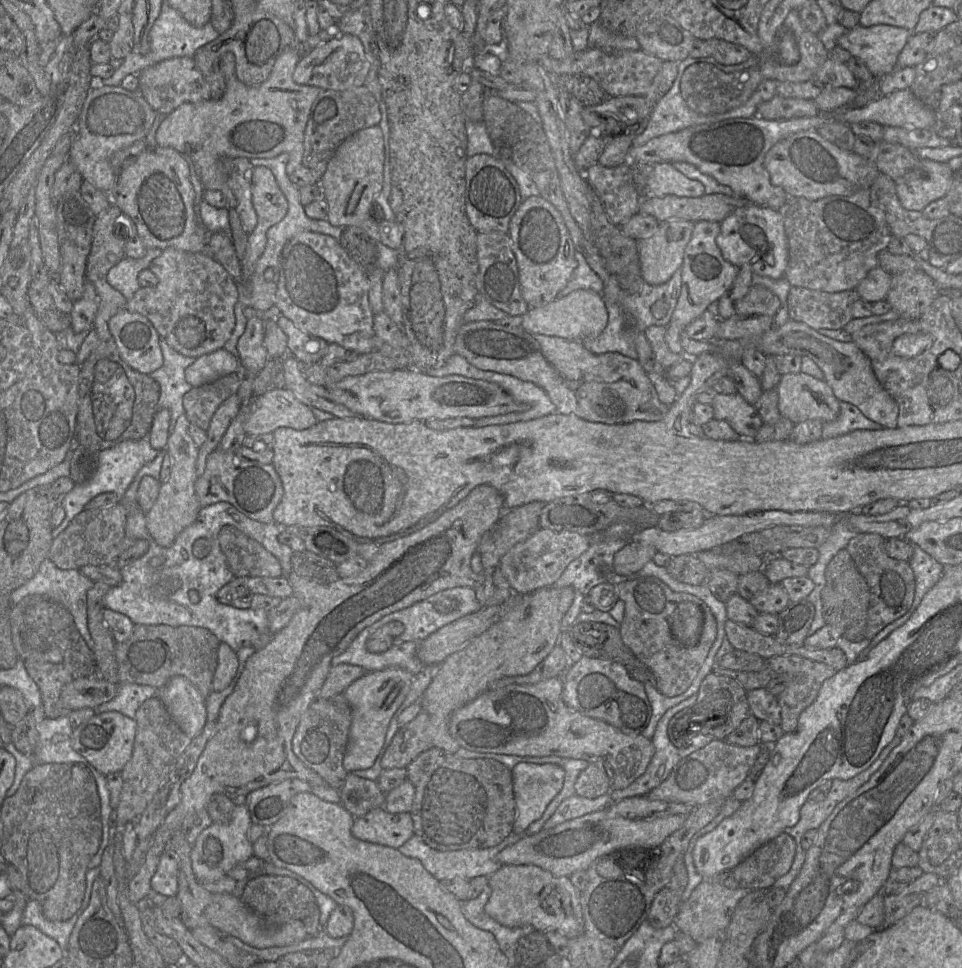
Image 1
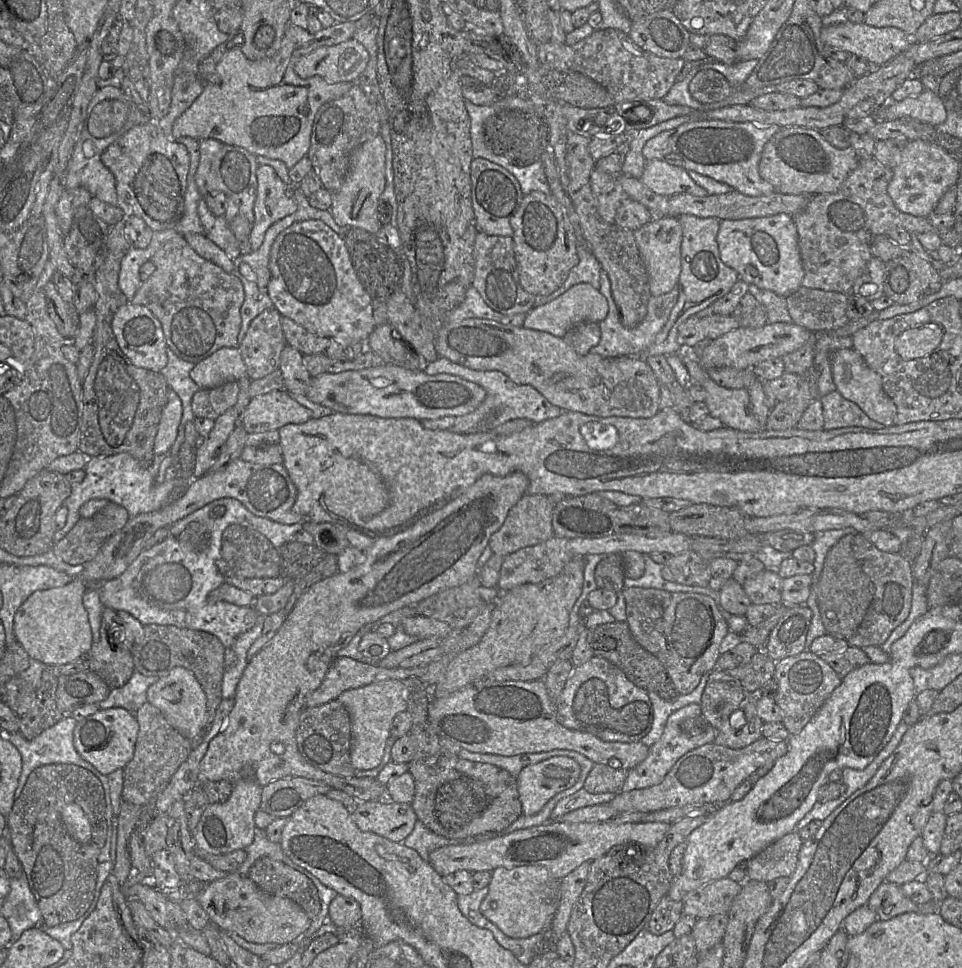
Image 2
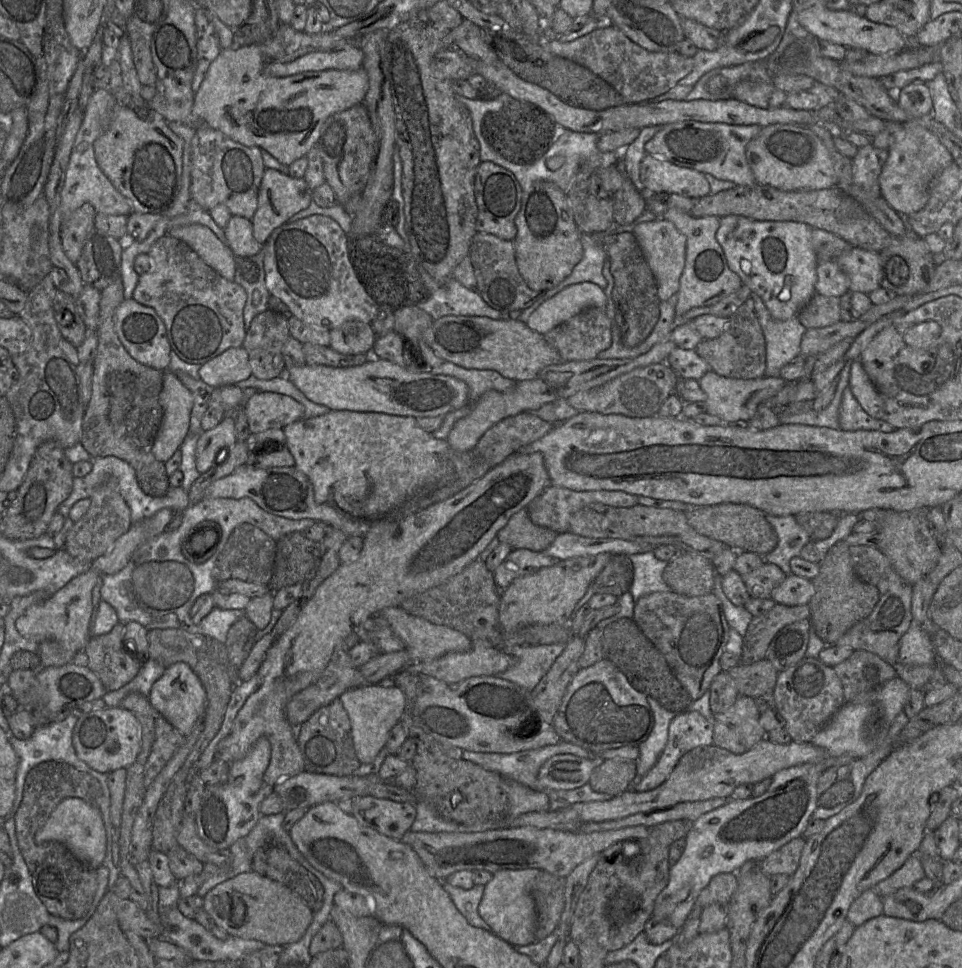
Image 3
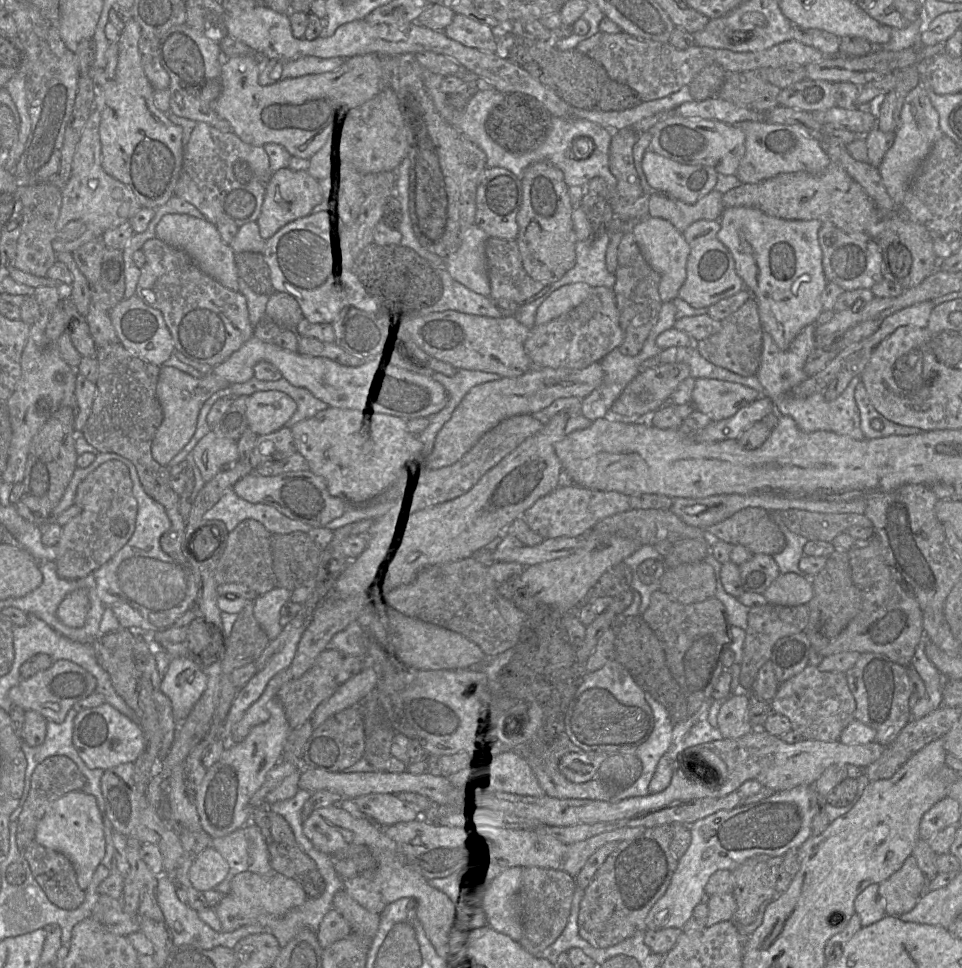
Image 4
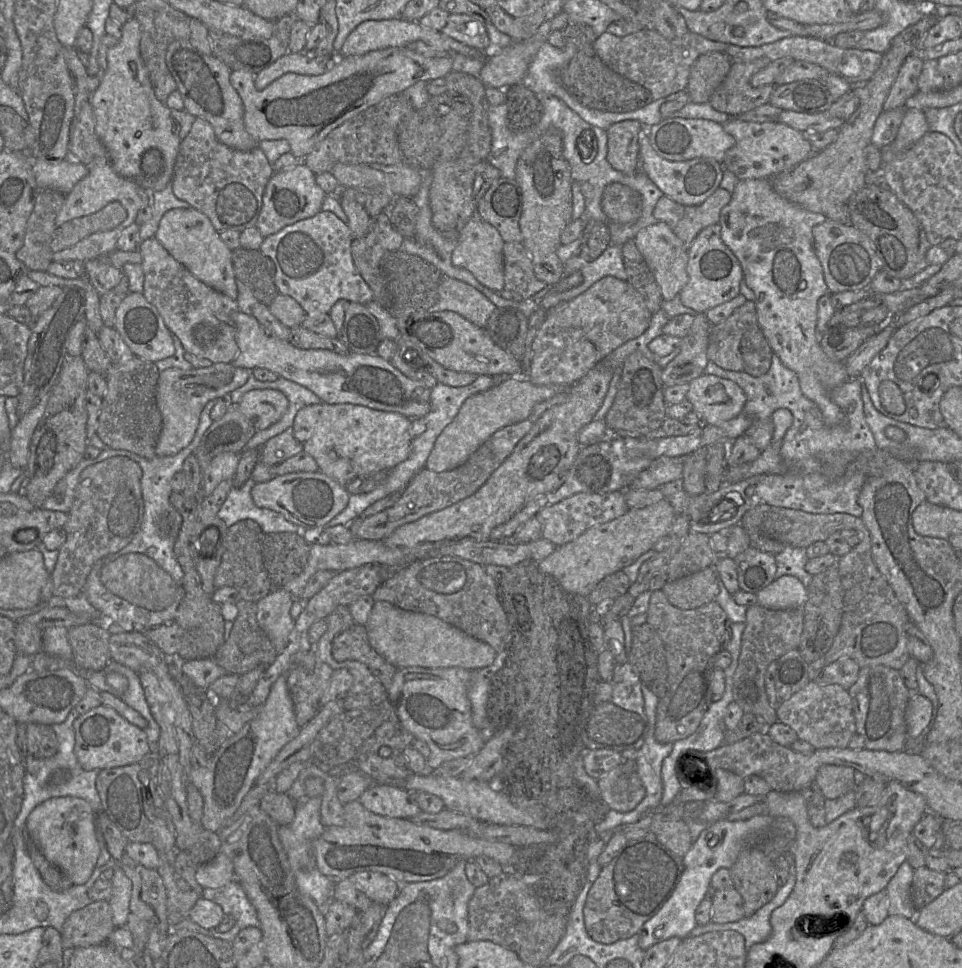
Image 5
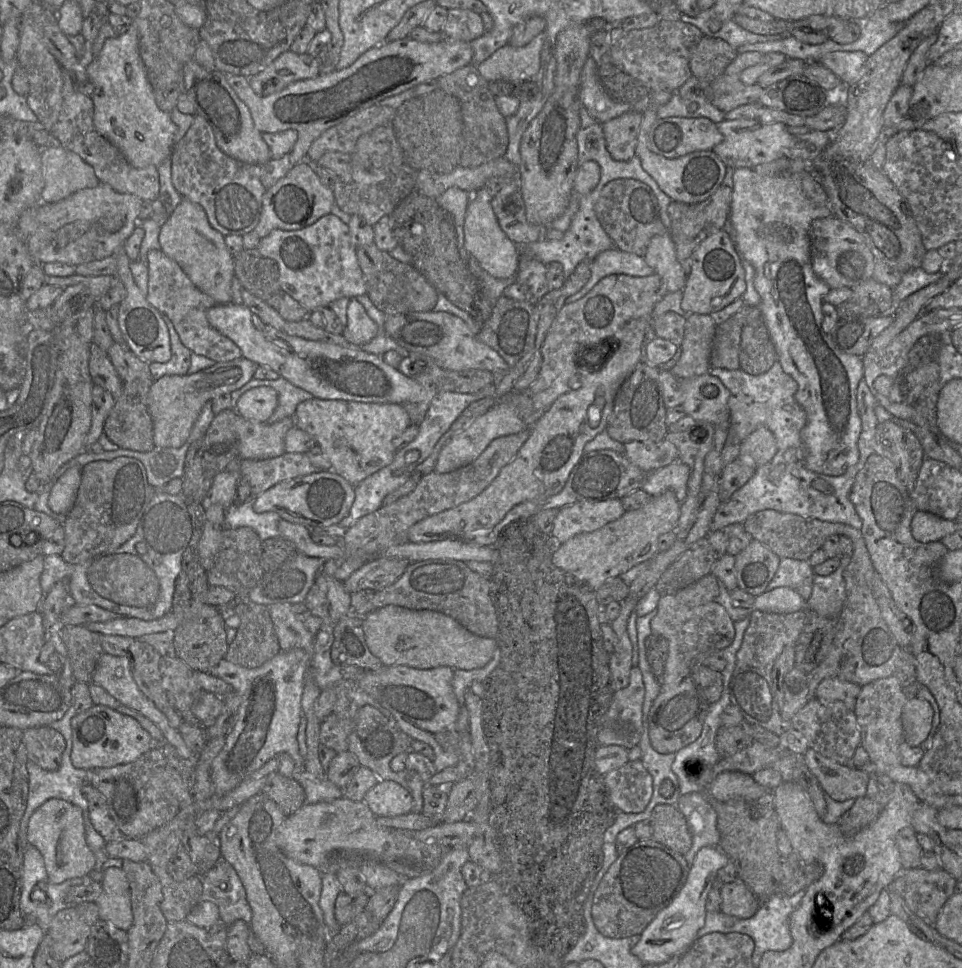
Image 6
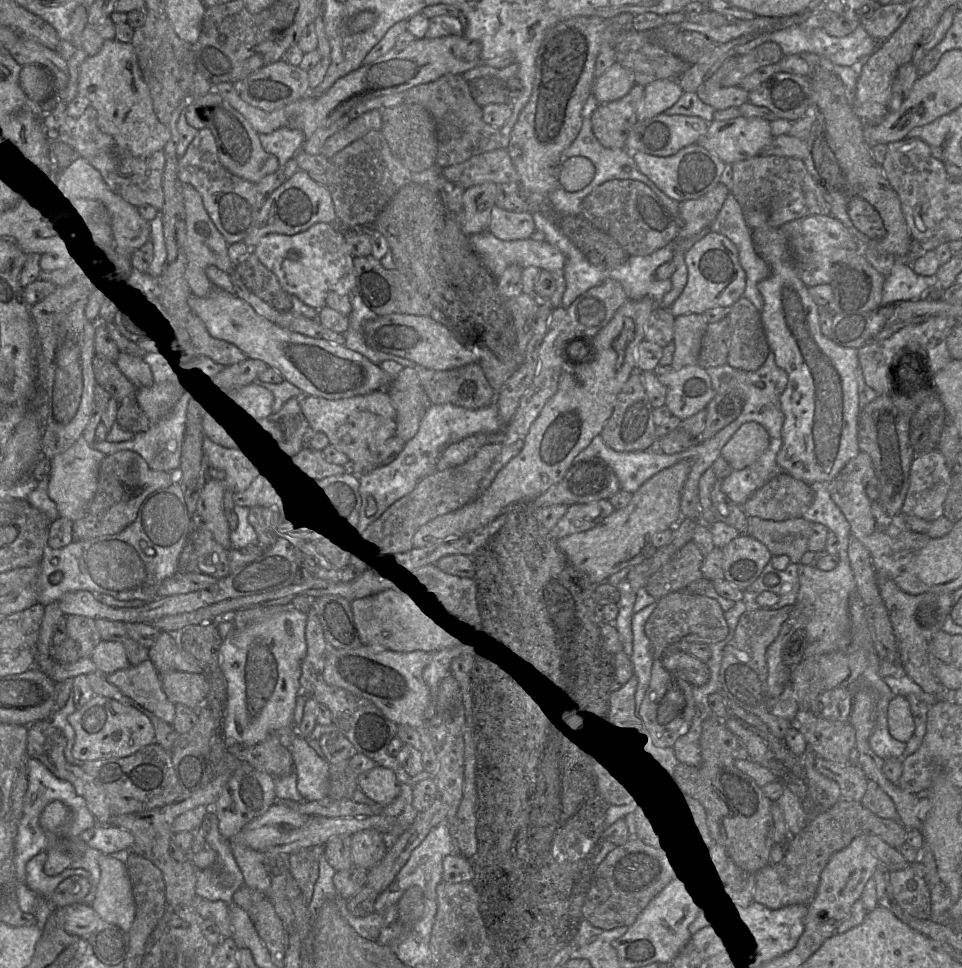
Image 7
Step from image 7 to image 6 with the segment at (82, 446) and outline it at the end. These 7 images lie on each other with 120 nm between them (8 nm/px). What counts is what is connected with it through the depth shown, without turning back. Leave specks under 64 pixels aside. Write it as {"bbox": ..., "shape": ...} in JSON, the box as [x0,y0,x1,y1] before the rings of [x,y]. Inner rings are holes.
{"bbox":[49,468,82,514],"shape":[[[68,468],[52,486],[49,506],[58,514],[67,514],[72,508],[81,483],[82,468]]]}

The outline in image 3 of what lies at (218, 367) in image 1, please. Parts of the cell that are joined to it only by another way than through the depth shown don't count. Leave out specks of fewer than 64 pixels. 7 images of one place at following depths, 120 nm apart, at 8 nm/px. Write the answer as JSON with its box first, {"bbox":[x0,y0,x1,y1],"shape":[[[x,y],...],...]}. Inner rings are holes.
{"bbox":[199,346,251,388],"shape":[[[242,346],[225,350],[199,369],[200,379],[213,388],[236,385],[251,375],[248,353]]]}

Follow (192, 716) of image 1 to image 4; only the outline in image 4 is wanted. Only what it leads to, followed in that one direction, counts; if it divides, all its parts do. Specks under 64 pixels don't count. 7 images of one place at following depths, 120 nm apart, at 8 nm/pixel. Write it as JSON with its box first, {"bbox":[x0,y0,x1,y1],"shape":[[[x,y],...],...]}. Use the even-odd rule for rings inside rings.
{"bbox":[161,657,208,722],"shape":[[[172,657],[162,676],[161,691],[170,699],[174,718],[183,722],[207,687],[208,677],[191,659]]]}

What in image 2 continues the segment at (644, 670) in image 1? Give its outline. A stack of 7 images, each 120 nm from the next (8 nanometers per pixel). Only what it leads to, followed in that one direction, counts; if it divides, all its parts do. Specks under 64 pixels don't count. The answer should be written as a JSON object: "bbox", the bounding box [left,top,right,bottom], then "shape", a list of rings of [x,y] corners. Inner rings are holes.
{"bbox":[587,621,680,700],"shape":[[[626,621],[605,623],[589,629],[587,642],[594,656],[602,657],[617,666],[636,686],[647,692],[655,692],[664,700],[674,700],[680,695],[663,664],[635,641]]]}

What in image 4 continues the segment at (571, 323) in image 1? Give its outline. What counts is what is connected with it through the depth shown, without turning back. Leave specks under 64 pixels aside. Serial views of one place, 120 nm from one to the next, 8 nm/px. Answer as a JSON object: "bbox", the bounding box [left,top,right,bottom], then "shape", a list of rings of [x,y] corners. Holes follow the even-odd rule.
{"bbox":[535,283,591,325],"shape":[[[586,283],[565,285],[553,292],[538,308],[535,325],[547,323],[579,305],[591,293]]]}

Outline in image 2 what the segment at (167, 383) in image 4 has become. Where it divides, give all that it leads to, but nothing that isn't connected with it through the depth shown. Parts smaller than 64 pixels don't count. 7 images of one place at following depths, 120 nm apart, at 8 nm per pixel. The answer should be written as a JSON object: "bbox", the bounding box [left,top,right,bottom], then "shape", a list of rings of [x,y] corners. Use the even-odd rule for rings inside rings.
{"bbox":[154,387,182,455],"shape":[[[168,387],[167,401],[163,408],[157,435],[154,440],[155,455],[165,454],[171,449],[177,438],[182,412],[180,397]]]}

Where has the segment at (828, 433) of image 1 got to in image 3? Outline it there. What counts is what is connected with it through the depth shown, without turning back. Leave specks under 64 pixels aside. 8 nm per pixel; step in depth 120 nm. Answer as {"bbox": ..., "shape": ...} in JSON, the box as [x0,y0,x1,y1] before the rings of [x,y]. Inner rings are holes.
{"bbox":[839,389,896,433],"shape":[[[850,389],[843,391],[839,410],[839,427],[843,431],[867,430],[884,433],[892,432],[896,429],[888,422],[875,419],[866,413]]]}

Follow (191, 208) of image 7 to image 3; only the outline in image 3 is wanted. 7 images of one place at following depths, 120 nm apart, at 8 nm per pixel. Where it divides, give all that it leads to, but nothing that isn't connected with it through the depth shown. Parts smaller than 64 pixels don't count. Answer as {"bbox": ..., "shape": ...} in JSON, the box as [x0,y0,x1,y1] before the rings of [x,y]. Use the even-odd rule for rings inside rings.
{"bbox":[167,224,236,280],"shape":[[[200,224],[177,226],[167,234],[184,241],[223,278],[234,280],[236,256],[208,227]]]}

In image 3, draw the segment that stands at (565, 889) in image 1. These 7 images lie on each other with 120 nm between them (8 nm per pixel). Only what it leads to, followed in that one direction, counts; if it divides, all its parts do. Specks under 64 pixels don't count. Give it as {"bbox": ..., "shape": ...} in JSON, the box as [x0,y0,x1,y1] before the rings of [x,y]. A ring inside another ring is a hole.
{"bbox":[479,868,541,946],"shape":[[[537,868],[499,870],[485,885],[479,914],[495,935],[512,946],[525,946],[536,941],[537,911],[532,885],[541,871]]]}

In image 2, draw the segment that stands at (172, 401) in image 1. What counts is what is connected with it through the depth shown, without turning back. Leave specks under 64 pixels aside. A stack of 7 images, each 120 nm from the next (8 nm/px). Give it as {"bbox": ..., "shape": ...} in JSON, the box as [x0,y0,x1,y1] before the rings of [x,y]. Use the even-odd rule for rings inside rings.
{"bbox":[159,347,202,424],"shape":[[[168,347],[167,357],[167,365],[159,372],[165,377],[169,389],[176,392],[180,397],[183,408],[181,424],[187,424],[187,420],[193,421],[195,417],[192,411],[192,397],[202,389],[190,377],[190,372],[196,363],[177,357]]]}

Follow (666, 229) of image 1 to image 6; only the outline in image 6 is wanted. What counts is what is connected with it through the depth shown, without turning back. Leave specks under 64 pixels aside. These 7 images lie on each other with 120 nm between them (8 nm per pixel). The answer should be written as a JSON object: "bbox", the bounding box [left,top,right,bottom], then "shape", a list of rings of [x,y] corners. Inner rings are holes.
{"bbox":[643,232,687,292],"shape":[[[669,232],[652,237],[643,258],[653,269],[653,273],[663,279],[667,292],[682,291],[687,276],[683,266],[677,261]]]}

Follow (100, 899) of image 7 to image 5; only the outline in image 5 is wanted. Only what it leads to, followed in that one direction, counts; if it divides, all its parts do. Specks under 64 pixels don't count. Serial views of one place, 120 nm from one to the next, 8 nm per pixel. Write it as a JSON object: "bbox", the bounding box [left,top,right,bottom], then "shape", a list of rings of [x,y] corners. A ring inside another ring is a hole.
{"bbox":[109,867,132,927],"shape":[[[121,867],[114,868],[111,879],[112,895],[109,904],[112,909],[112,920],[115,927],[126,926],[132,891],[132,882]]]}

